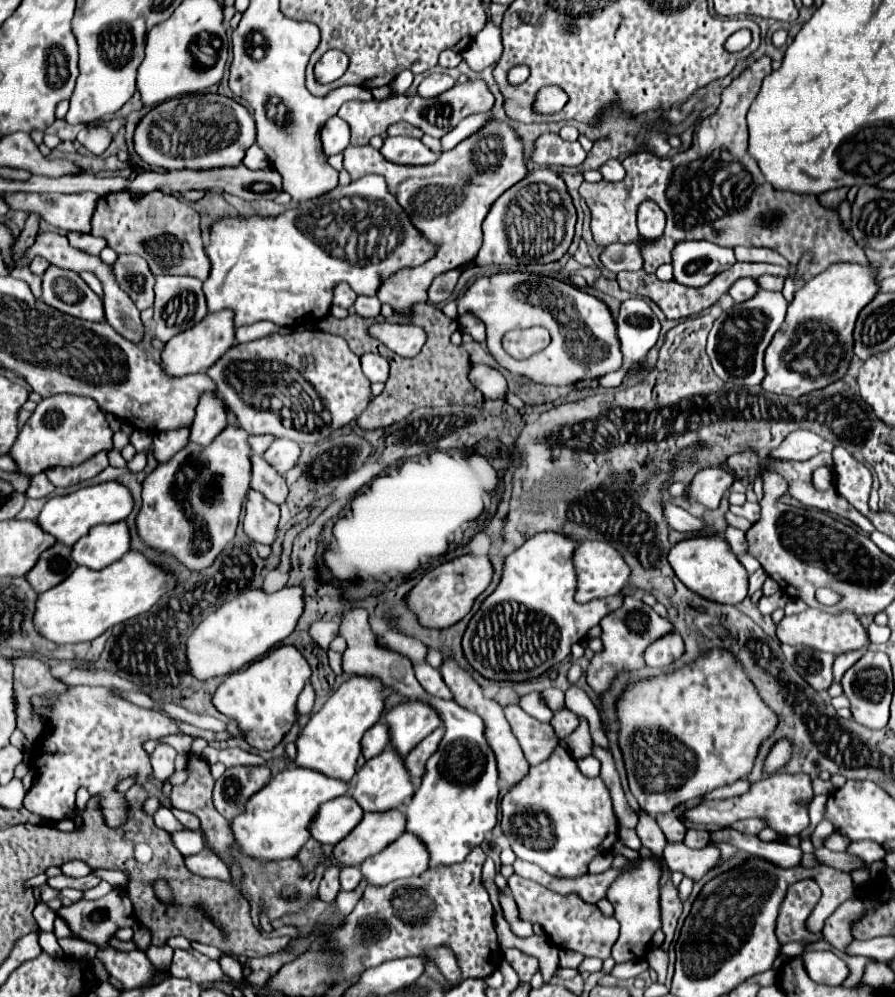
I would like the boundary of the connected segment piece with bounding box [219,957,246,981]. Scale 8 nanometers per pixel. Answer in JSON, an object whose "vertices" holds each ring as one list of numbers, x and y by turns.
{"vertices":[[231,957,231,959,221,959,219,961,221,963,221,967,223,967,223,971,229,975,229,977,233,977,233,979,237,979,237,981,245,981,245,977,243,974,243,965,235,959,235,957]]}

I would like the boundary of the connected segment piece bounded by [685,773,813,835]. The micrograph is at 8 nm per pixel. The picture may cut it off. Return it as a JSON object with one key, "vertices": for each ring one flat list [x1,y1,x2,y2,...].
{"vertices":[[775,773,767,779,761,779,757,783,753,783,749,787,747,793,739,795,739,797,731,797,731,799,723,799,723,801,703,801,701,805,689,809,685,815,687,819,691,819,693,823,715,823,715,825,731,825,735,821,741,819,749,819,749,817,763,817,767,819,769,827,775,829,777,833,783,835,799,835,803,829,809,827,809,815,807,809,799,805,799,801,807,801,811,799,813,791,811,791,811,779,803,773,797,775,789,775,789,773]]}

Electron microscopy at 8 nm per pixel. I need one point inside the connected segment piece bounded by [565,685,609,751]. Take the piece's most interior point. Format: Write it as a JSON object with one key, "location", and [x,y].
{"location":[576,699]}

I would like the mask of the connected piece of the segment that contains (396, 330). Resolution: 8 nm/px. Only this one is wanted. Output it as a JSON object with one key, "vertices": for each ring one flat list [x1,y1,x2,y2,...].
{"vertices":[[375,323,368,329,370,335,397,355,403,357,415,357,423,343,425,343,425,331,415,325,391,325,391,323]]}

